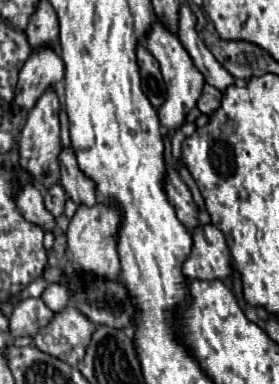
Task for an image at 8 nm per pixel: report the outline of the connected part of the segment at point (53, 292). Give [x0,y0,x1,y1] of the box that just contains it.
[42,283,68,311]

